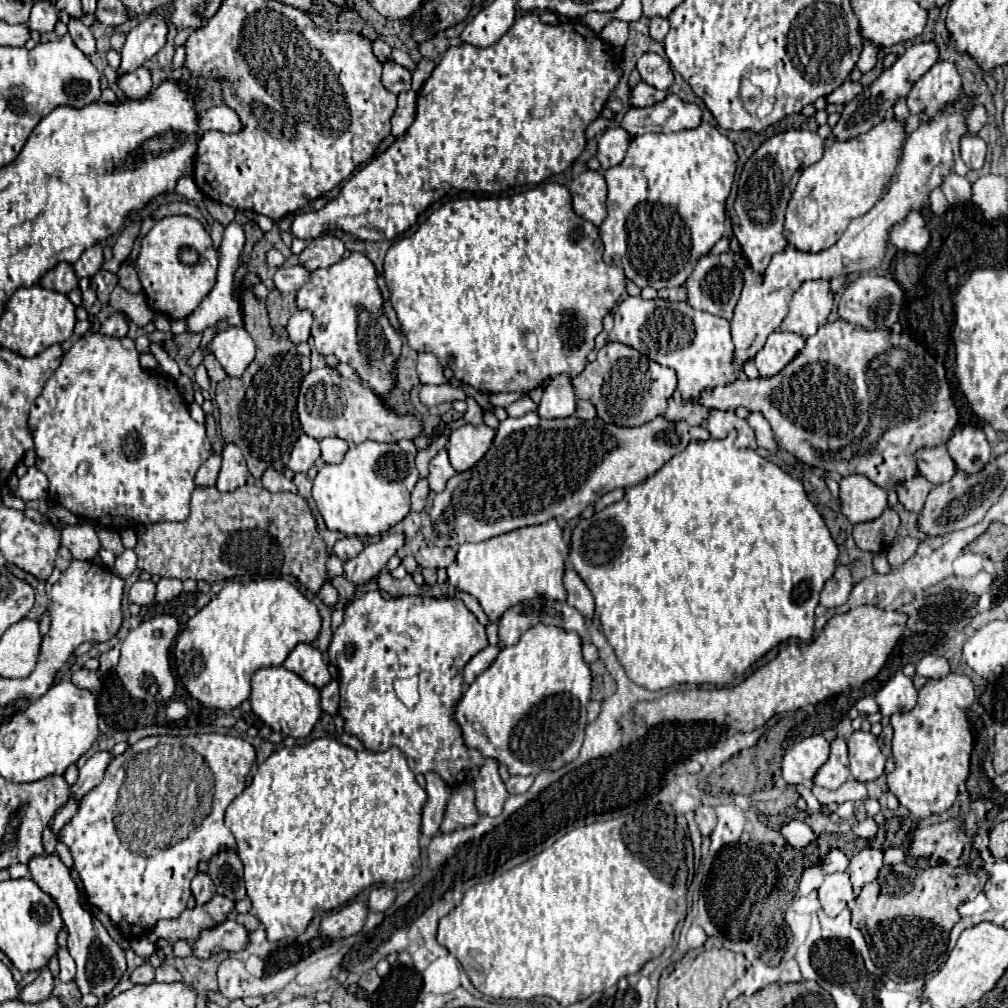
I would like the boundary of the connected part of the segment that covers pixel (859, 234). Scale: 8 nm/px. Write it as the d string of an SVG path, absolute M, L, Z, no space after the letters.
M959 103L945 107L935 121L927 125L919 125L907 137L907 143L903 147L903 159L899 163L899 175L897 181L891 185L889 193L881 201L877 201L871 211L853 219L851 225L845 229L843 237L833 247L821 253L803 253L793 247L787 247L785 251L773 255L765 273L757 273L751 265L747 265L743 269L745 285L731 319L731 339L735 345L733 361L737 365L745 365L757 355L757 351L761 351L769 333L773 333L787 317L793 293L807 279L833 279L837 275L847 275L853 271L865 271L877 267L885 255L887 229L893 223L901 221L905 217L905 211L911 209L919 211L921 207L925 207L929 203L927 199L929 191L941 185L941 177L945 173L953 171L957 175L967 175L969 167L959 157L959 139L965 133L967 133L965 109Z

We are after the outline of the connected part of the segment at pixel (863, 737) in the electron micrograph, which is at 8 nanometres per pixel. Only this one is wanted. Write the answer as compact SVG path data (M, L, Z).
M855 731L849 739L849 761L851 761L851 775L861 781L869 783L883 775L885 769L885 755L877 745L877 737L873 733Z

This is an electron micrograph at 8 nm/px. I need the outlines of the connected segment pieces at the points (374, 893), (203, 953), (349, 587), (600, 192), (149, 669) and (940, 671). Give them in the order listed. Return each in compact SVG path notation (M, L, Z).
M381 885L381 887L373 887L371 893L369 893L369 909L371 911L385 911L391 907L391 903L395 901L397 897L397 891L389 885Z
M225 919L223 923L205 929L193 941L193 955L197 959L207 959L221 951L241 951L247 945L247 929L233 919Z
M345 575L333 577L333 579L331 579L331 583L333 583L333 587L335 587L335 589L337 589L337 593L339 593L339 603L341 603L341 605L349 603L349 601L355 597L355 593L361 589L359 585L351 583Z
M583 171L569 185L573 197L573 211L591 221L593 225L601 225L605 219L605 179L599 171Z
M159 615L143 621L133 629L121 645L121 659L117 665L117 675L125 689L145 703L167 703L177 691L177 679L171 671L171 645L179 633L179 623L173 615Z
M927 655L917 663L917 675L927 679L941 679L949 673L949 663L941 655Z

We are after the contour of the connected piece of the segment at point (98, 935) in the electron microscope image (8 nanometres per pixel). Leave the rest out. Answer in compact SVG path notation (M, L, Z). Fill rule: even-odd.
M45 855L41 859L31 859L29 861L29 873L31 879L47 893L51 895L51 899L57 903L63 923L67 927L67 949L71 953L71 957L77 963L77 975L75 975L75 983L79 987L81 993L93 993L99 999L105 999L107 993L111 993L115 989L115 985L119 983L119 979L125 975L125 953L123 949L109 937L109 933L105 931L105 927L93 917L93 913L89 913L81 901L79 901L79 891L77 885L73 883L69 869L61 863L61 859L57 855Z

